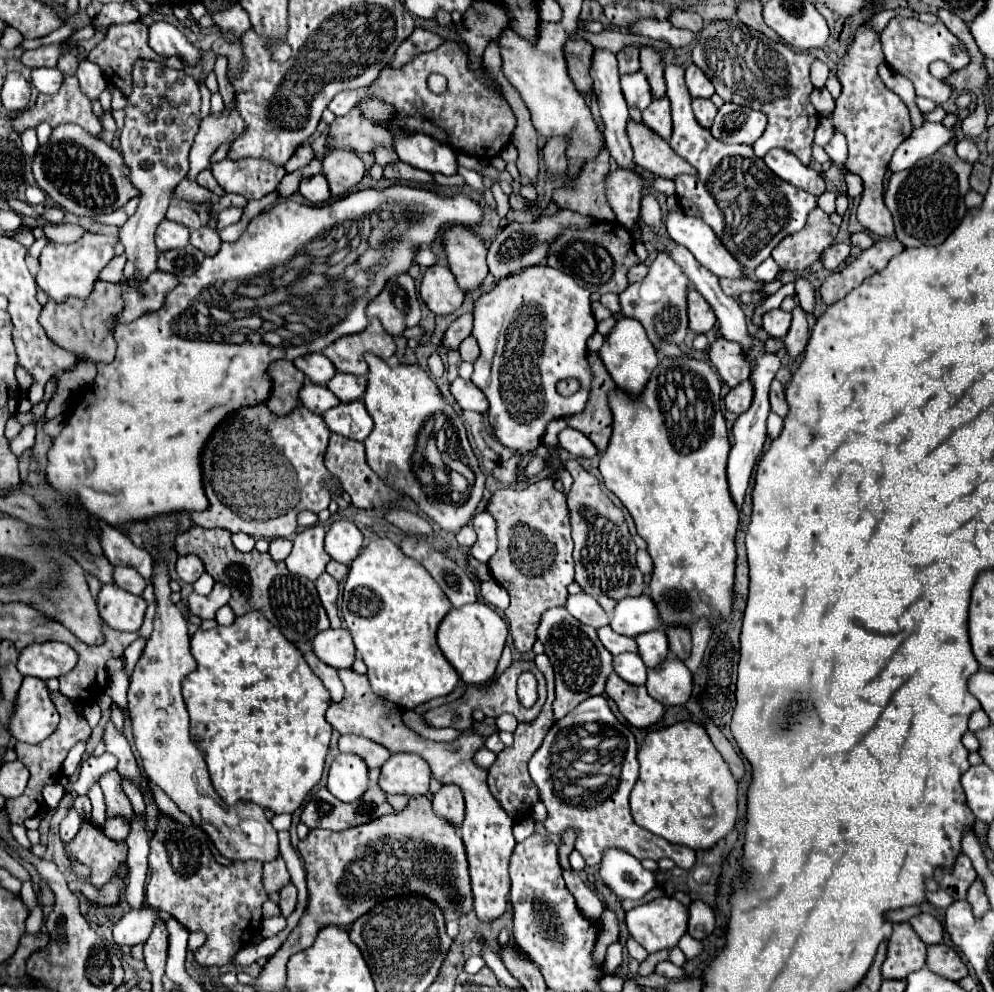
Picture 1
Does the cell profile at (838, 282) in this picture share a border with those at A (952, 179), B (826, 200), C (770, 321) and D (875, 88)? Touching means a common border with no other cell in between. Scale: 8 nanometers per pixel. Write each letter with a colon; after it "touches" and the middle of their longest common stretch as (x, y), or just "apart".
A: touches (899, 240)
B: apart
C: apart
D: touches (884, 236)

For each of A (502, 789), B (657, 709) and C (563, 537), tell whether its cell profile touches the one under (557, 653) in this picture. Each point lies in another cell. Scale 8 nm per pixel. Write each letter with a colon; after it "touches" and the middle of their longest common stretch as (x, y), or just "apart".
A: touches (554, 684)
B: touches (606, 680)
C: touches (541, 618)

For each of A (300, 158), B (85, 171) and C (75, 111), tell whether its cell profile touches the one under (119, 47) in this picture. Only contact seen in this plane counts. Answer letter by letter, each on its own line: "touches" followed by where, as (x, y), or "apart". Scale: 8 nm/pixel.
A: apart
B: apart
C: apart

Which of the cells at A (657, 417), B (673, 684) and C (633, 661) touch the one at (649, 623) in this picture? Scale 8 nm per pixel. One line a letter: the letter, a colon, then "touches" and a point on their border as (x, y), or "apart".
A: touches (656, 608)
B: apart
C: apart

